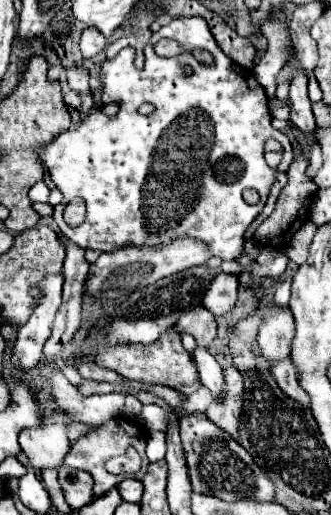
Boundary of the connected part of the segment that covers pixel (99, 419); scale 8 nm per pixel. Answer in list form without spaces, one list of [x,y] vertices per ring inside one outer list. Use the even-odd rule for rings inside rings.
[[[57,369],[57,379],[51,381],[49,385],[61,409],[71,417],[71,421],[103,425],[111,417],[119,417],[123,413],[123,401],[125,401],[123,395],[109,393],[109,395],[81,397],[59,369]]]

